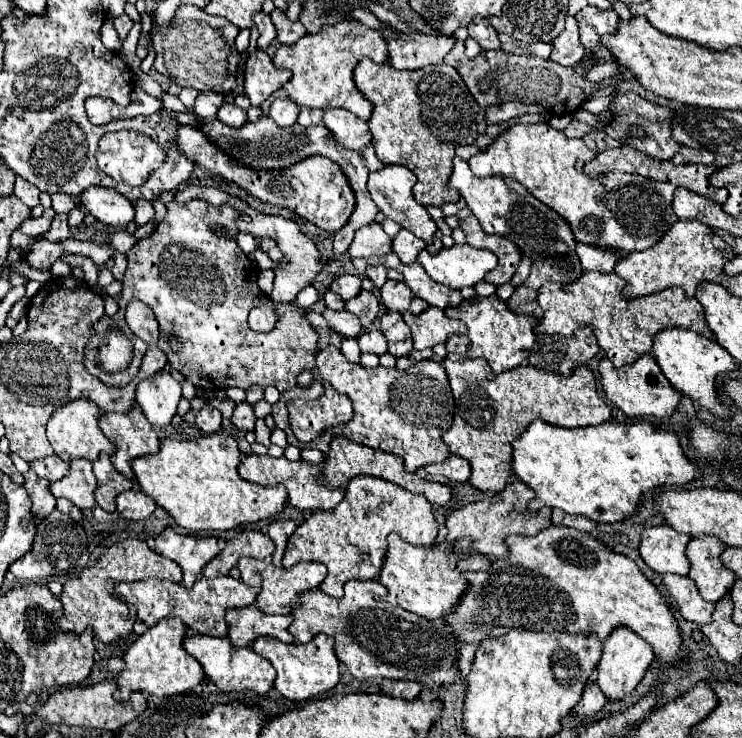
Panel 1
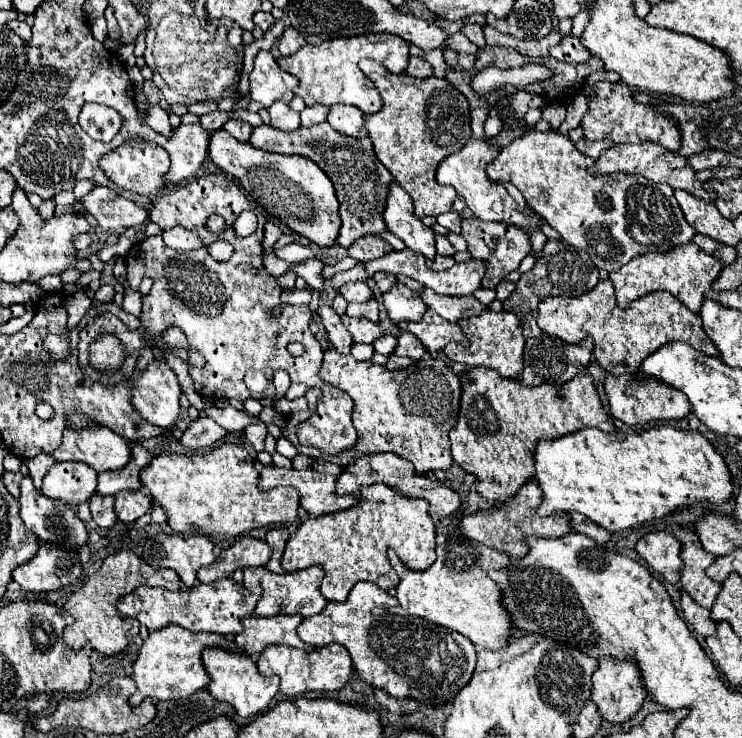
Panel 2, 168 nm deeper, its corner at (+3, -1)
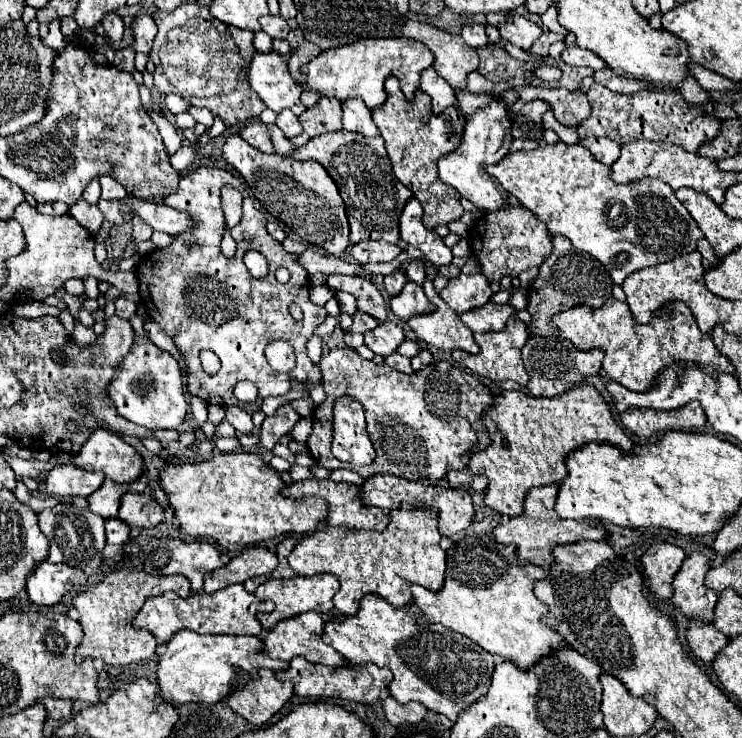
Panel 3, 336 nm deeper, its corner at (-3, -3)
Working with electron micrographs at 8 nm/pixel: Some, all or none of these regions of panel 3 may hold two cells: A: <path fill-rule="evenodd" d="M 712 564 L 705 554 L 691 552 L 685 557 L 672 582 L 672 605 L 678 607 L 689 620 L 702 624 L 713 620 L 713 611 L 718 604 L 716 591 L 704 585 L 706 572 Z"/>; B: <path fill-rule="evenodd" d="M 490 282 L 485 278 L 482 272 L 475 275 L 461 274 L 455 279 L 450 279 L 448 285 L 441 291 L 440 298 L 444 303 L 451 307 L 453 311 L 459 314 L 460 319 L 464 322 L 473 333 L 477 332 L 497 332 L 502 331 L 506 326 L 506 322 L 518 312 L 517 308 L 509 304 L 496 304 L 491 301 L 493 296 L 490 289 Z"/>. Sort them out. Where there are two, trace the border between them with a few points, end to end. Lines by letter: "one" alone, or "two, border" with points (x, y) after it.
A: one
B: two, border (490, 301), (474, 309), (459, 314)

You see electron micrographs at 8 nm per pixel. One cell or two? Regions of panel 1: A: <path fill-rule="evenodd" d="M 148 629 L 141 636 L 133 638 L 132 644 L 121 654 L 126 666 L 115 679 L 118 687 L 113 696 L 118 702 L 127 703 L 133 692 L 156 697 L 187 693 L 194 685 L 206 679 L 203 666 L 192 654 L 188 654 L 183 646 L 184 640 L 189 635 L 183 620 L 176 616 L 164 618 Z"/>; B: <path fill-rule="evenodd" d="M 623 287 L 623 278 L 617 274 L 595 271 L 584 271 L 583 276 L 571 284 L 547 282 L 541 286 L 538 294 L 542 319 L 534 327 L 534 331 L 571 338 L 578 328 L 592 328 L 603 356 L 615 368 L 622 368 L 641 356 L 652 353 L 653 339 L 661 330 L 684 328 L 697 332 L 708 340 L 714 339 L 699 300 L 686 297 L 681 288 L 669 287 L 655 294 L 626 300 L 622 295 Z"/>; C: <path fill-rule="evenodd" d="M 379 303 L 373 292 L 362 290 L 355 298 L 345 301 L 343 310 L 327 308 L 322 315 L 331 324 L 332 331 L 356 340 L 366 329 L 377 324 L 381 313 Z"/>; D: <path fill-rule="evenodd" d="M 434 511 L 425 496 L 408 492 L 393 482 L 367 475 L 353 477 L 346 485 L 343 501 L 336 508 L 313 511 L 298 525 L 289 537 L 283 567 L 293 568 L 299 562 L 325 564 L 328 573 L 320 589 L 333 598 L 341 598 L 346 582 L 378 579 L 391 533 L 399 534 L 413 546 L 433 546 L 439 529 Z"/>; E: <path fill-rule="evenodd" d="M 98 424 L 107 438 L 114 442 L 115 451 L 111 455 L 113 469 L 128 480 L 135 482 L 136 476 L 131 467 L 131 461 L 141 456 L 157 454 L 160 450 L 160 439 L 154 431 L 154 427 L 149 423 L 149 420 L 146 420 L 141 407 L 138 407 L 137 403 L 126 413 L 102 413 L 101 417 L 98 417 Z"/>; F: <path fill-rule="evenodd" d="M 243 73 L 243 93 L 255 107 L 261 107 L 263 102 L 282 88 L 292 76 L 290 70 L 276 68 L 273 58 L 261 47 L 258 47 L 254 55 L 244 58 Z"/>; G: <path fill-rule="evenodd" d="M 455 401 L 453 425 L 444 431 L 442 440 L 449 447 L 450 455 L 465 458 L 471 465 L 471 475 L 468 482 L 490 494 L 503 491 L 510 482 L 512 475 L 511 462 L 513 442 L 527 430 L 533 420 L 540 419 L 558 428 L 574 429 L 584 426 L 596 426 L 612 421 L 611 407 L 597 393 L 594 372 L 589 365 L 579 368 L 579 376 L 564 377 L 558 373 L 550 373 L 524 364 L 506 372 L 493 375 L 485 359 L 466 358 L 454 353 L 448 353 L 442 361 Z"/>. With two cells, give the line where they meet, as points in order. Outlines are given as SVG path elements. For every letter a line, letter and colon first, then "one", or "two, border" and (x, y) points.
A: one
B: one
C: two, border (344, 309), (356, 315), (365, 329)
D: one
E: one
F: one
G: one

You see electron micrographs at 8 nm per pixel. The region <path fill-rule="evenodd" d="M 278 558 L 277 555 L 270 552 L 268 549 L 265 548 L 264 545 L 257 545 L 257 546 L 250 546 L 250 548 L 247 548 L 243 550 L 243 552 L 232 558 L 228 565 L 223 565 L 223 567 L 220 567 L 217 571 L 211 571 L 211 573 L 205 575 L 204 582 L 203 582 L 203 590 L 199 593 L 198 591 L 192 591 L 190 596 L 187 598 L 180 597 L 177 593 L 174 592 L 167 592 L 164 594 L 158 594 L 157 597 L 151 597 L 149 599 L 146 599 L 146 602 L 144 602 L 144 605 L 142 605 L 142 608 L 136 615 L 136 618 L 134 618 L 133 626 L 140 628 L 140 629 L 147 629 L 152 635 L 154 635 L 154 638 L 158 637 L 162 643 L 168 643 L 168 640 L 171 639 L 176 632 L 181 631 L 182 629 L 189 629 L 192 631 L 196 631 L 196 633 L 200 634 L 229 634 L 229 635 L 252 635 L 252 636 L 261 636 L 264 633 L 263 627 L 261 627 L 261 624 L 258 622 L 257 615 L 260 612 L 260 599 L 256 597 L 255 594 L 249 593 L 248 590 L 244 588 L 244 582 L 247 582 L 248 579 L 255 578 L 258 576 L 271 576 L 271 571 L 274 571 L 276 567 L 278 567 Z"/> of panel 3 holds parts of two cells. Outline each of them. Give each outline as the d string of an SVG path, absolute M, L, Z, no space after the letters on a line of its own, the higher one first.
M264 545L250 546L232 558L228 565L205 575L203 593L212 594L235 584L244 584L248 579L258 576L271 576L278 567L277 555Z
M235 584L212 594L192 591L187 598L180 597L174 592L167 592L146 599L134 618L133 626L147 629L162 643L168 643L168 640L182 629L189 629L200 634L261 636L264 630L257 618L260 612L260 602L255 594L249 593L244 588L244 584Z

